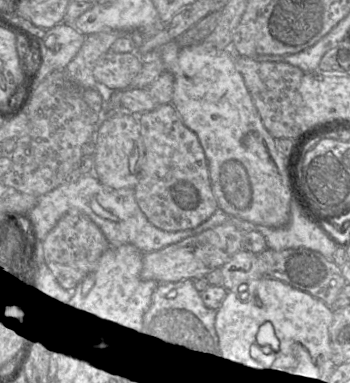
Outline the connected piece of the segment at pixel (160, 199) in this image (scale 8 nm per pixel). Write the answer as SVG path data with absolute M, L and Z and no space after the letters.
M172 103L158 105L138 117L144 143L144 163L134 188L137 204L155 227L176 232L193 229L218 209L208 163L197 135L187 128Z

